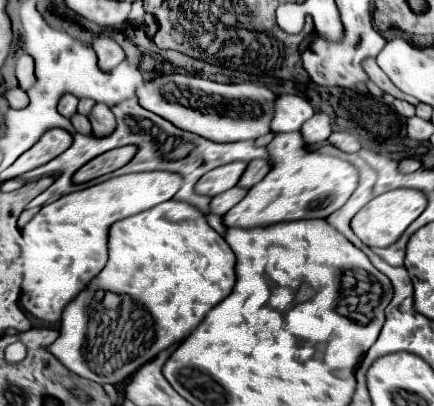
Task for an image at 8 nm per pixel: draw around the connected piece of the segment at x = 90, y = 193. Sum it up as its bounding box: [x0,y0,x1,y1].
[22,173,182,321]

